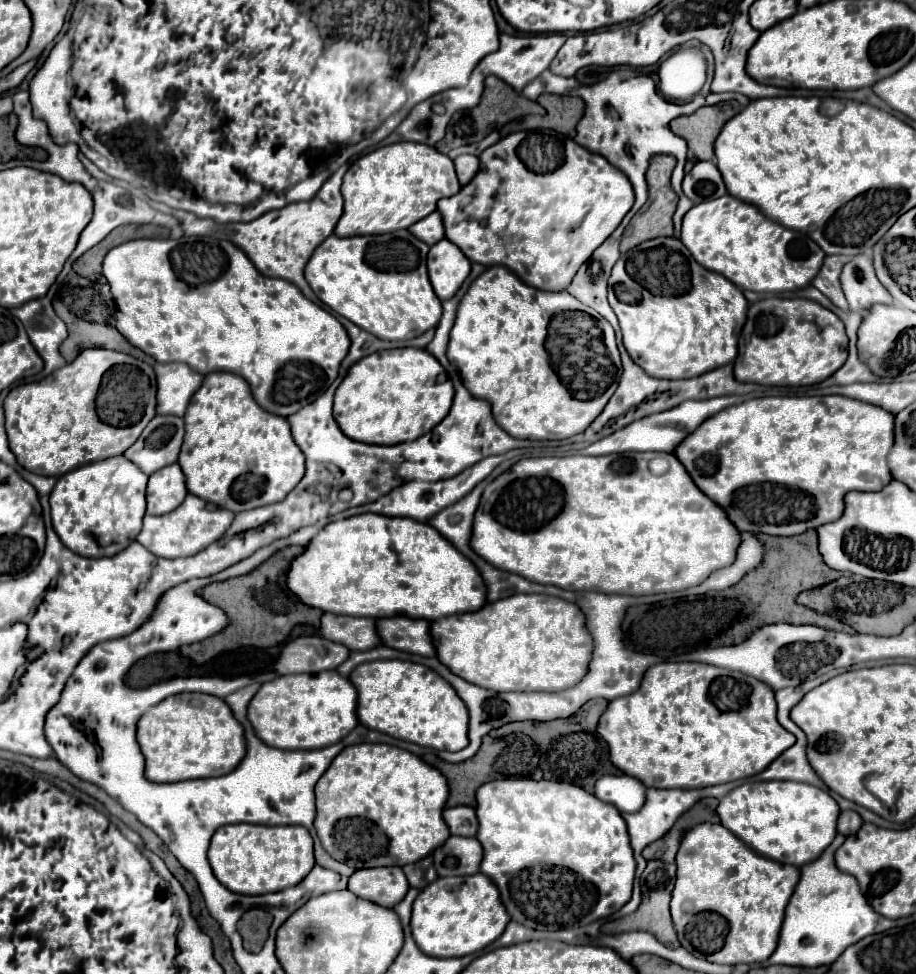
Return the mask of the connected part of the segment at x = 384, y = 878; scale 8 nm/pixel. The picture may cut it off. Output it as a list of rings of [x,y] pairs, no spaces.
[[[399,866],[395,868],[365,868],[357,870],[349,878],[349,890],[359,898],[365,898],[373,904],[393,908],[399,904],[407,890],[407,878]]]

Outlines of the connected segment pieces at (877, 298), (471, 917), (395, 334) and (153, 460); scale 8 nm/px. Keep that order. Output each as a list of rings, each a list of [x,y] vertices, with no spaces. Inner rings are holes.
[[[859,254],[843,266],[841,288],[853,312],[865,314],[873,304],[893,304],[891,294],[875,276],[873,260],[865,254]]]
[[[481,872],[471,876],[437,878],[425,886],[413,902],[411,934],[417,946],[435,958],[467,956],[497,940],[509,924],[509,914],[499,898],[497,886]]]
[[[409,230],[353,238],[339,238],[333,234],[313,252],[311,260],[305,266],[305,278],[323,304],[327,304],[333,312],[345,316],[353,324],[361,326],[363,330],[371,332],[373,336],[381,340],[411,340],[421,336],[425,330],[435,328],[441,318],[439,298],[435,296],[427,278],[427,252],[429,246],[421,240],[415,240]]]
[[[155,416],[137,442],[125,450],[125,458],[137,464],[145,474],[177,462],[183,444],[183,418]]]

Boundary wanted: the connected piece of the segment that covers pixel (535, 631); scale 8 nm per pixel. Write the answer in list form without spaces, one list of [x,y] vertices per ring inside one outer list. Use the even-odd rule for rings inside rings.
[[[513,594],[505,600],[487,602],[473,614],[455,614],[431,622],[431,634],[435,636],[437,658],[453,674],[485,686],[493,692],[561,692],[575,686],[587,672],[593,640],[585,628],[585,616],[575,604],[541,594]]]

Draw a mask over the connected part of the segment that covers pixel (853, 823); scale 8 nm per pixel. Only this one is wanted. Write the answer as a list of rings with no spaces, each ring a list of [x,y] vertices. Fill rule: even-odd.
[[[845,810],[845,812],[839,814],[837,832],[843,834],[843,836],[849,836],[849,834],[857,832],[857,830],[861,828],[861,824],[863,824],[863,820],[861,820],[861,816],[859,816],[857,812],[853,812],[853,810]]]

